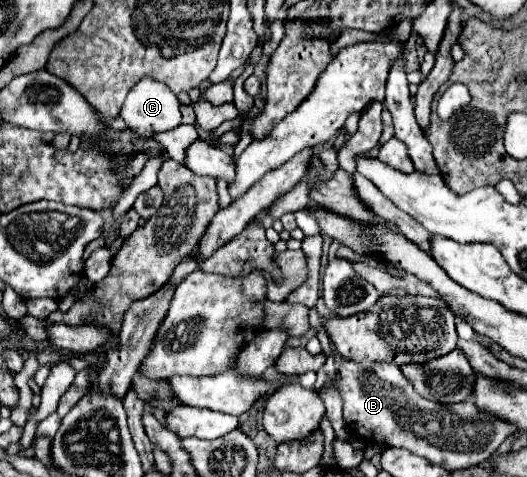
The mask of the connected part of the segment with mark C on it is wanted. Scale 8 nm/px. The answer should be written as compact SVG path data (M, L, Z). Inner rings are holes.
M142 79L132 87L120 117L140 139L150 139L154 133L174 129L182 123L176 95L154 79Z

